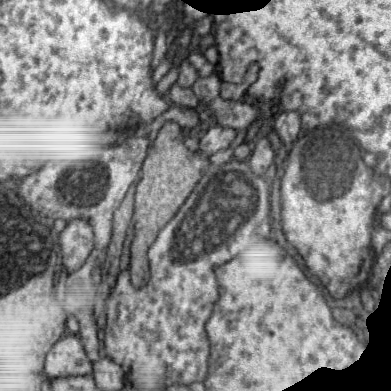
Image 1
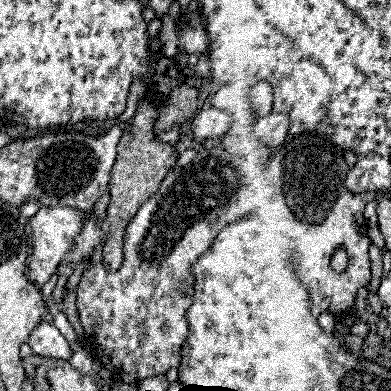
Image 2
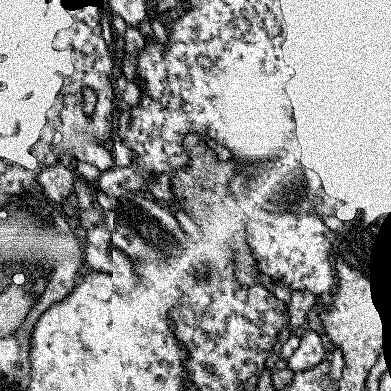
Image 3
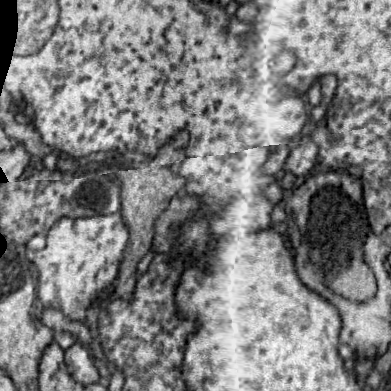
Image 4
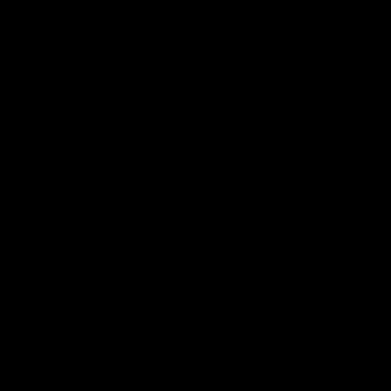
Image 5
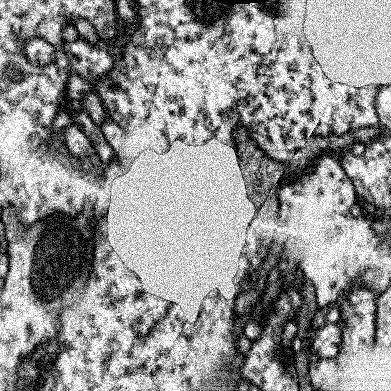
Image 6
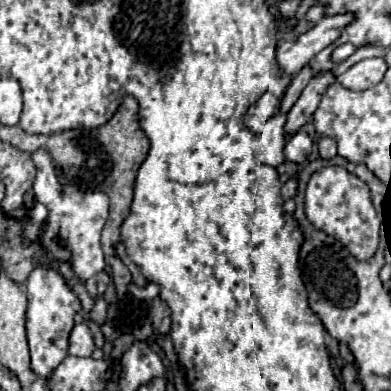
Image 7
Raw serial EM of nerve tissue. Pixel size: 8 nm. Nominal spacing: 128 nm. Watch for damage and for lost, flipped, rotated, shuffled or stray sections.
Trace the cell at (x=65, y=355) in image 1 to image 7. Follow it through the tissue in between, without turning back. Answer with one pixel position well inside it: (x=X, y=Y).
(x=80, y=341)

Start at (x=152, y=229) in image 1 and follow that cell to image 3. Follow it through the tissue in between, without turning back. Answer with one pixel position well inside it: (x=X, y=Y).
(x=202, y=189)

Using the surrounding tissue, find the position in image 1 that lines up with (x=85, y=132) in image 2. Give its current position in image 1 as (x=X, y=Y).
(x=103, y=145)

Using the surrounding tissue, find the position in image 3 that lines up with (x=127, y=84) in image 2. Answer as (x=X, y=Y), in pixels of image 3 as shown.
(x=201, y=113)

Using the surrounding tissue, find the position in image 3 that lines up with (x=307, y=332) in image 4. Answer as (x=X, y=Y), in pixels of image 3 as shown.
(x=61, y=361)

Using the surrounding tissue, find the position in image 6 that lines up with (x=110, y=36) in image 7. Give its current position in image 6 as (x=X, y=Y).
(x=266, y=62)

